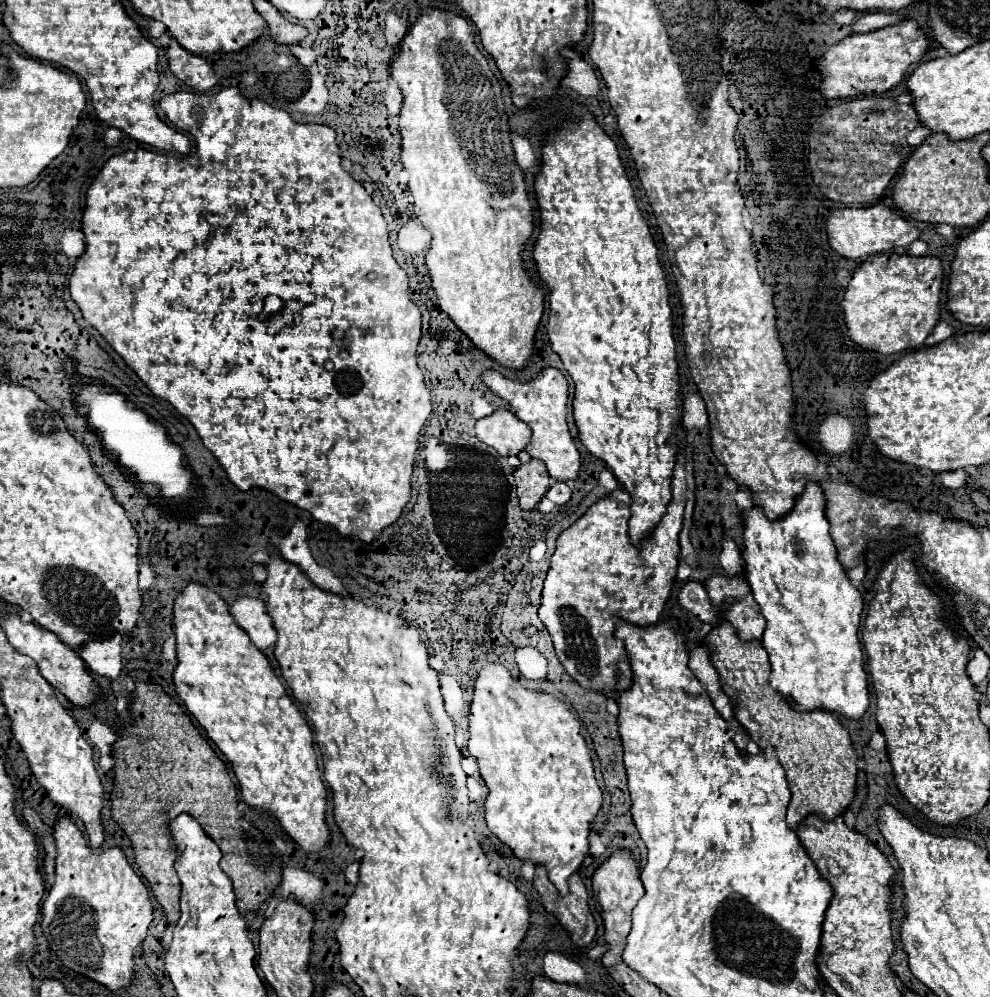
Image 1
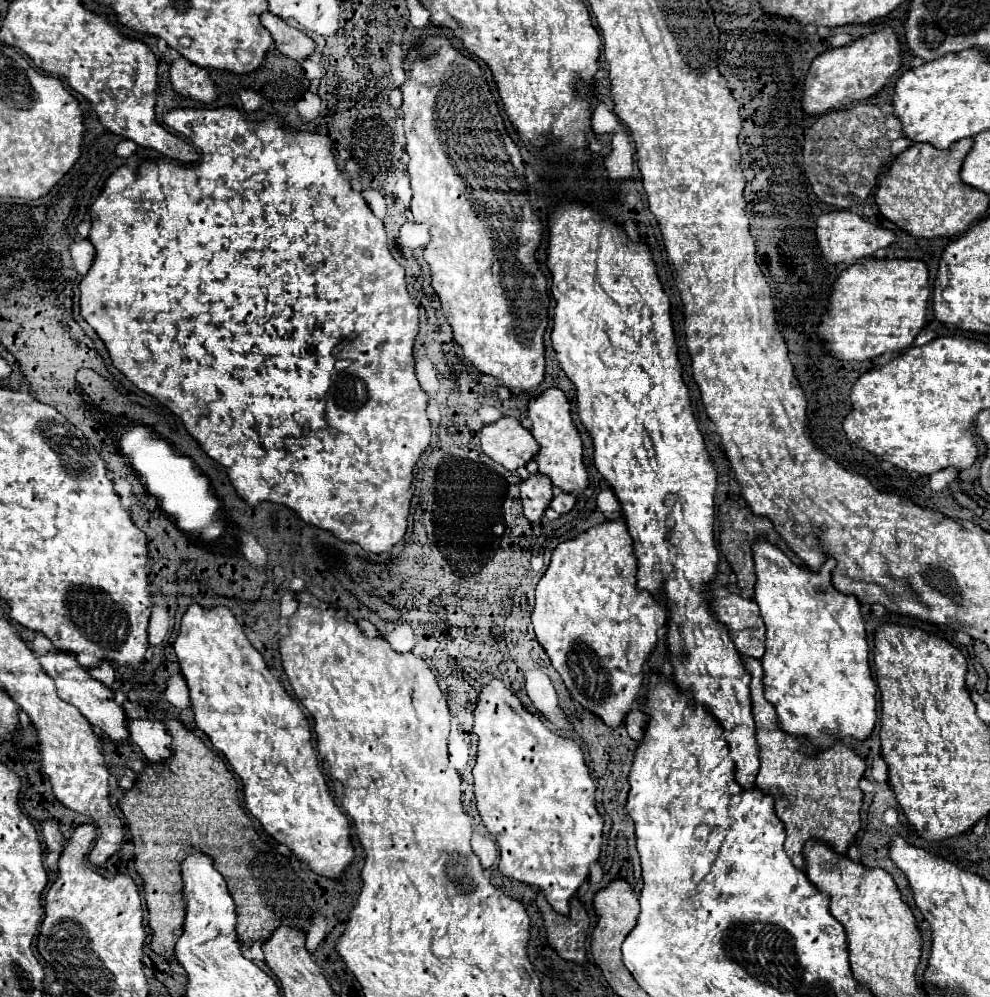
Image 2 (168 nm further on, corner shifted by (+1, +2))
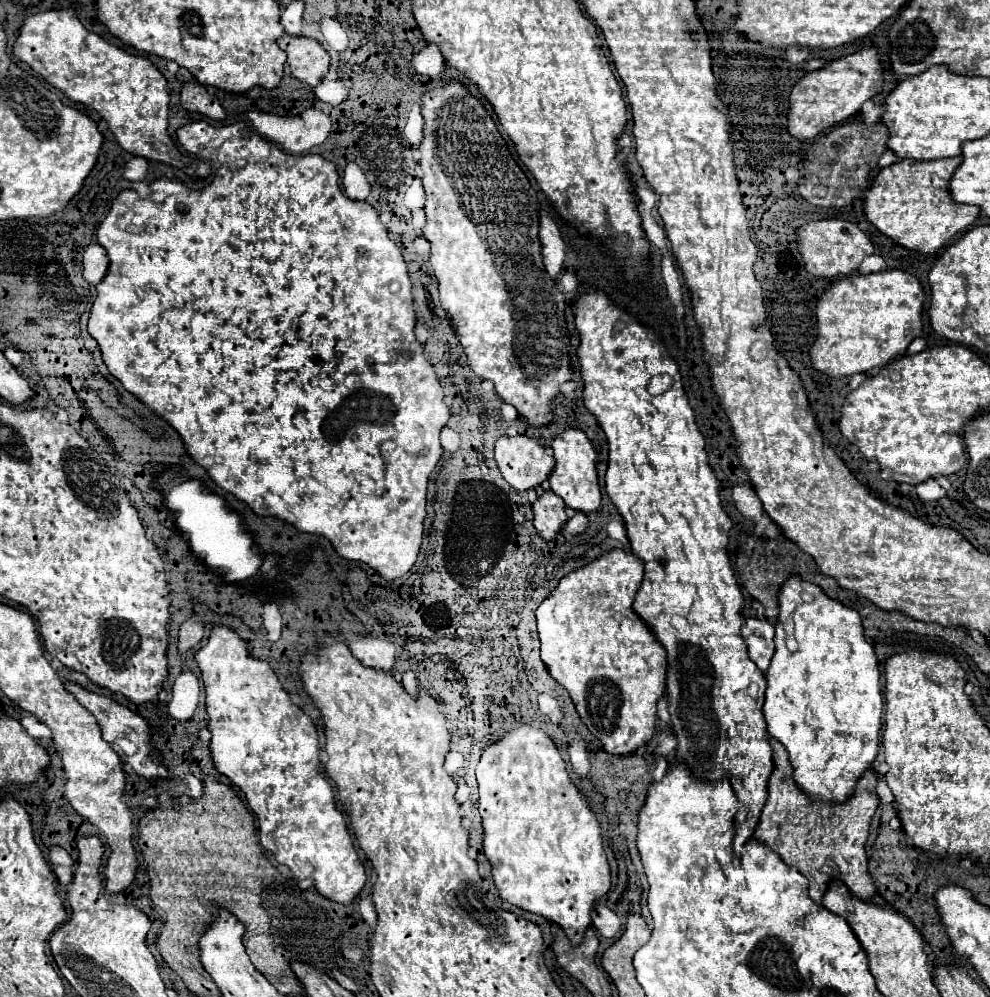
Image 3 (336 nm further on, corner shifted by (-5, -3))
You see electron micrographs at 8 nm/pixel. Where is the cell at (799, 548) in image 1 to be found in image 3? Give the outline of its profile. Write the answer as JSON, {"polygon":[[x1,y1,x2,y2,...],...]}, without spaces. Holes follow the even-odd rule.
{"polygon":[[791,577,783,583,779,593,779,623,775,627,775,655,765,673,767,693,765,693,765,721,769,735,783,743,787,749,793,779,797,787,815,799,815,803,845,803,857,781,865,771,871,769,879,751,879,729,882,727,883,695,879,685,879,667,873,645,863,637,861,617,855,609,827,597,817,585],[793,621,795,639,799,643,797,653,789,653,785,645,785,623]]}

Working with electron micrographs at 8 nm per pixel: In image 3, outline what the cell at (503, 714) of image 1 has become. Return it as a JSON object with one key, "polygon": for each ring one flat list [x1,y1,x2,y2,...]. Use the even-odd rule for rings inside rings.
{"polygon":[[519,723,505,737,501,737,497,743,489,745,483,751,481,761,477,765,477,783,479,783,479,801,477,801,477,807,479,807,479,815,483,819,483,851,485,851,485,857,489,859,489,863,493,867,493,879,495,879,495,885,499,889,501,899,507,901,507,903,511,903,511,905,515,905,515,907,519,907,519,909,523,909,523,911,541,915,547,921,557,923,567,933,567,937,571,939,571,943,579,945,583,941,583,937,585,937,585,931,593,925,591,913,595,909,595,903,599,903,607,895,607,891,611,889,611,873,609,873,609,863,607,863,607,857,605,857,603,845,601,845,599,823,597,823,593,811,589,809,587,799,573,785,573,781,571,781,571,777,567,773,567,765,565,765,559,749,555,747,555,743,541,729,535,729,531,725]]}

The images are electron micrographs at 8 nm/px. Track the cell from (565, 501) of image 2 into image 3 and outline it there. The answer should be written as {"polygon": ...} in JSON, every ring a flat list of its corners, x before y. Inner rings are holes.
{"polygon":[[573,513,573,517,565,523,565,531,573,535,581,535,587,529,587,517,583,513]]}

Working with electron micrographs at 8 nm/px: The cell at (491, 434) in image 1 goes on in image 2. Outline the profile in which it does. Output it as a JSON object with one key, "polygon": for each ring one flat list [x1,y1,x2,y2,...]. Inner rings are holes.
{"polygon":[[503,416,497,422,483,426,479,438,481,450,511,472,525,466,537,452,535,438,513,416]]}

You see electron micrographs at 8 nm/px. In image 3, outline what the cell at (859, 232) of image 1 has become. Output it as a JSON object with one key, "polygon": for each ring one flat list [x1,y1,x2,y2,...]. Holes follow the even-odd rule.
{"polygon":[[823,219,797,227,797,249,805,261,805,269,813,277,837,277,851,275,857,271,861,261,873,253,873,243,869,237,853,223,843,219]]}

